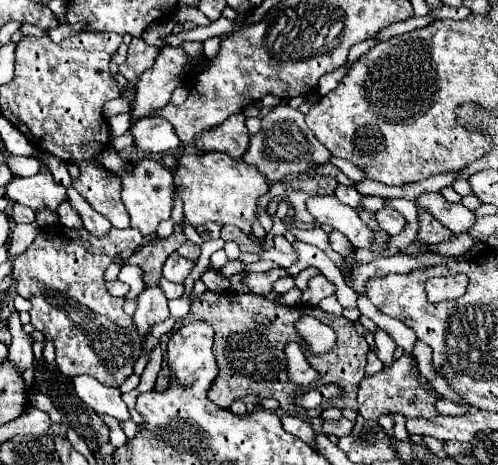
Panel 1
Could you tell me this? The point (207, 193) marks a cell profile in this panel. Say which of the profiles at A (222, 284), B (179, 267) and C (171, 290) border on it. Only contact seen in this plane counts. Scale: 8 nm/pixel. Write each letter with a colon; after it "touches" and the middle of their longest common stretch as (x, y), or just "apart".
A: apart
B: apart
C: apart

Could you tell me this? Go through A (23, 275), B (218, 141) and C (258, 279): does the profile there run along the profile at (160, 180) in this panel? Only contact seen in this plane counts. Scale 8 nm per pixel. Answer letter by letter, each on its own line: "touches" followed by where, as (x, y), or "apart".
A: touches (139, 231)
B: apart
C: apart

